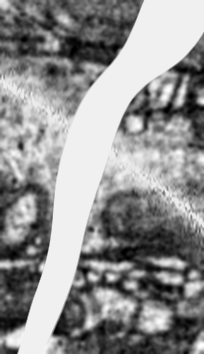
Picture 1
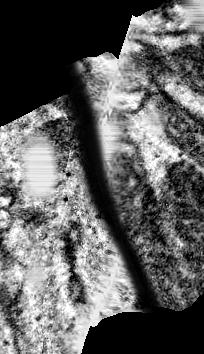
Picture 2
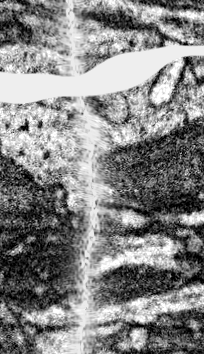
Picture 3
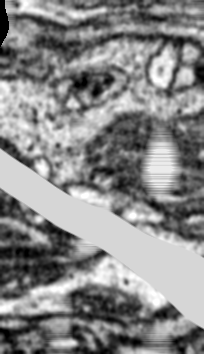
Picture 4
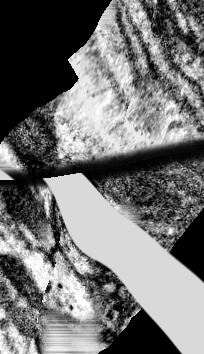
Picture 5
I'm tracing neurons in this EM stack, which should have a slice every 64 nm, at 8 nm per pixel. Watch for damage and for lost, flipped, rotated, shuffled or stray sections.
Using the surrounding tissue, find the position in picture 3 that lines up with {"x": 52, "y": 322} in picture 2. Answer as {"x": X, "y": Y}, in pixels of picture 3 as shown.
{"x": 37, "y": 40}

